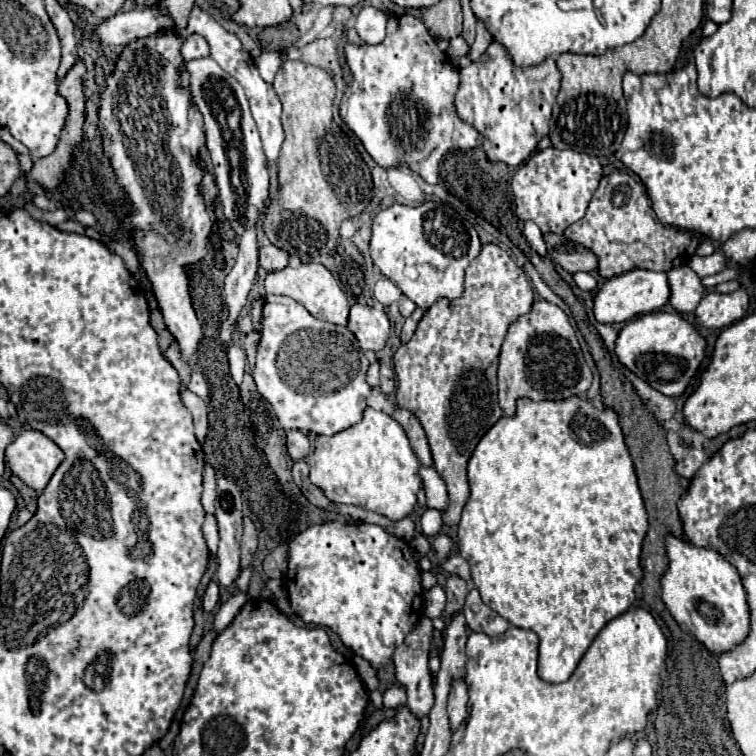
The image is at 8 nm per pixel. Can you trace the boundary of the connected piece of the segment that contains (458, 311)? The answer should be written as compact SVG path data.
M485 245L481 253L471 261L465 271L465 291L459 299L439 299L433 303L425 315L421 317L415 335L409 343L401 345L393 355L395 373L397 373L397 393L395 401L401 409L409 409L419 423L423 425L435 469L447 485L449 505L441 513L443 523L449 529L455 529L463 511L463 505L469 499L469 483L467 483L467 463L473 455L481 435L493 427L503 417L503 411L497 403L497 359L501 351L501 343L505 333L513 321L521 315L529 313L533 305L533 289L529 285L523 269L515 265L515 261L497 245Z

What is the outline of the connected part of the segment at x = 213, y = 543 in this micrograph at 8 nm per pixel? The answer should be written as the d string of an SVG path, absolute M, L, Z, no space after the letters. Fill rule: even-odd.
M207 515L207 517L205 517L203 535L205 535L205 541L207 541L209 551L215 555L215 553L217 553L217 541L219 541L219 533L217 533L217 519L215 519L215 515Z

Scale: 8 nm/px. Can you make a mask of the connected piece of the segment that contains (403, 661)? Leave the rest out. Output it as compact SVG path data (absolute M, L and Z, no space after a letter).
M421 617L421 621L417 623L417 627L405 637L403 645L397 647L395 655L393 655L393 663L395 663L395 677L397 681L405 687L407 691L407 705L411 707L413 715L417 715L419 719L429 715L431 707L433 707L433 685L431 685L431 673L427 667L429 661L429 647L431 647L431 635L433 635L433 625L429 617Z

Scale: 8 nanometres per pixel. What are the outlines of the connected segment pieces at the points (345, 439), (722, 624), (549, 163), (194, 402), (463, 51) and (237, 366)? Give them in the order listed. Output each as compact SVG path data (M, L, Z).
M367 407L363 419L357 425L347 427L331 437L319 435L315 439L315 449L313 449L313 455L309 457L309 465L311 465L311 481L325 493L327 499L331 499L333 503L359 505L363 509L385 515L393 521L399 521L413 511L417 503L417 493L421 489L421 479L417 475L421 465L409 445L409 439L403 427L391 415L371 407Z
M667 535L665 549L669 569L661 579L661 597L669 613L683 631L691 633L711 653L723 655L733 651L749 635L749 603L737 569L715 549L695 547L673 535Z
M547 147L533 153L513 175L511 191L515 197L515 215L519 221L533 221L543 233L563 233L571 223L579 221L599 185L601 163L573 149L561 151Z
M189 389L181 391L181 399L185 403L185 407L191 411L193 415L193 423L195 423L195 437L197 441L203 441L207 435L207 405L201 397L197 397L195 393L191 393Z
M455 37L453 41L449 41L449 55L451 57L461 57L469 53L469 45L465 43L463 37Z
M233 345L227 355L229 355L229 365L231 365L231 377L237 386L240 386L243 373L245 373L245 351L241 349L241 345Z

